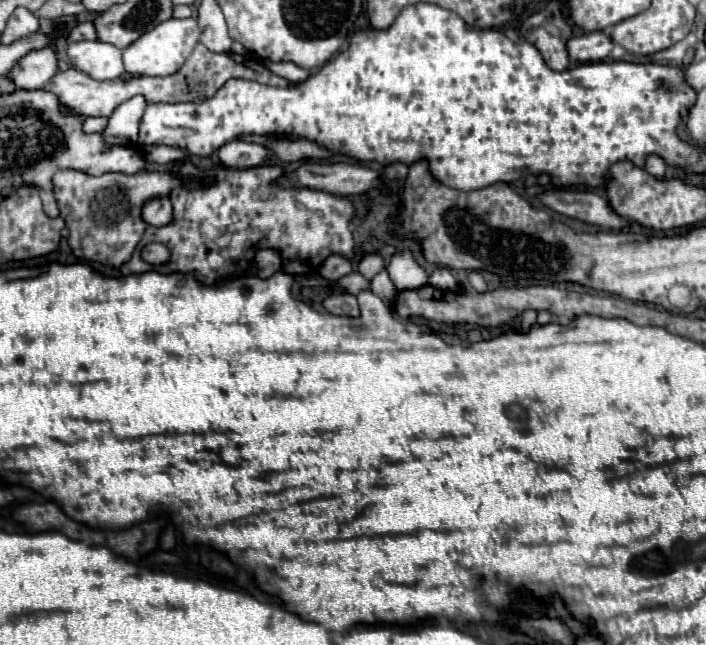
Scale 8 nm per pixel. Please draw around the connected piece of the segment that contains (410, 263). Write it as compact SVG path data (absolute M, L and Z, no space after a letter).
M410 249L404 251L396 251L386 267L394 287L400 289L420 289L428 283L428 273L424 271L424 267L418 265L418 261L414 259Z

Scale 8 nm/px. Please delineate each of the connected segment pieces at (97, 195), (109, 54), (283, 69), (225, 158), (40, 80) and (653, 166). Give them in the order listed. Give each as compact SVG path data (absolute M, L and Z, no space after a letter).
M60 169L54 175L54 195L60 207L60 215L68 227L68 243L72 253L82 261L106 263L120 267L132 257L132 251L140 243L146 223L142 219L142 207L150 199L166 197L172 189L202 189L210 187L214 177L184 177L168 171L140 171L134 175L106 173L100 177L88 175L76 169Z
M74 41L68 45L72 65L96 81L112 81L124 73L122 51L104 41Z
M266 61L264 65L268 65L268 69L280 77L286 77L288 81L292 83L300 83L300 81L306 81L312 73L304 67L298 67L296 63L272 63L272 61Z
M230 141L218 149L218 157L224 167L248 169L248 167L262 165L268 157L268 149L264 149L264 145L256 145L256 143Z
M38 49L36 53L28 53L8 77L16 81L18 89L44 89L52 77L58 73L58 57L54 49Z
M652 155L652 157L648 157L648 161L646 161L646 171L648 171L652 177L656 177L656 179L664 179L666 163L664 163L660 157Z

